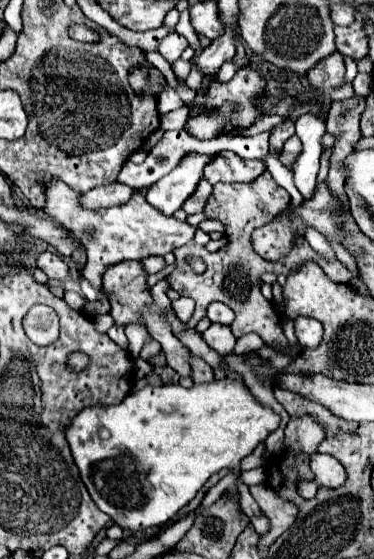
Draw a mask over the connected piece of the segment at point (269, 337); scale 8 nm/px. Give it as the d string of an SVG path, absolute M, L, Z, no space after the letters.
M264 171L258 179L254 179L252 183L218 183L214 185L214 191L212 195L208 197L206 201L206 207L204 207L204 215L208 219L220 219L220 223L224 225L226 229L226 245L222 249L218 249L216 253L210 253L210 255L192 255L192 253L184 253L182 255L190 255L190 257L200 257L204 263L206 263L206 271L204 273L196 273L192 271L192 267L188 263L184 263L184 257L178 257L180 251L174 251L176 253L176 261L178 261L178 267L170 273L170 283L172 283L172 289L176 289L180 295L184 297L192 297L196 301L196 311L188 323L188 327L194 327L204 315L206 315L206 309L212 301L222 301L226 303L234 313L236 313L236 319L232 321L232 333L234 337L242 337L246 333L258 333L266 345L272 345L280 351L286 351L290 355L296 355L298 353L298 347L290 347L284 333L282 333L282 325L280 325L280 313L278 309L272 307L272 303L268 299L262 297L260 293L260 285L262 285L262 279L260 275L266 273L266 271L272 271L272 273L282 273L282 275L290 275L290 273L296 273L304 261L314 261L316 265L322 267L322 271L326 273L326 277L334 283L346 283L352 279L352 273L340 263L340 261L326 261L322 259L314 249L304 240L302 237L298 237L294 241L294 245L290 250L290 253L286 256L286 261L282 263L274 263L274 261L266 261L262 259L254 247L252 247L252 231L270 223L278 213L282 213L286 209L286 205L290 203L290 195L288 191L284 191L270 175L270 171Z

